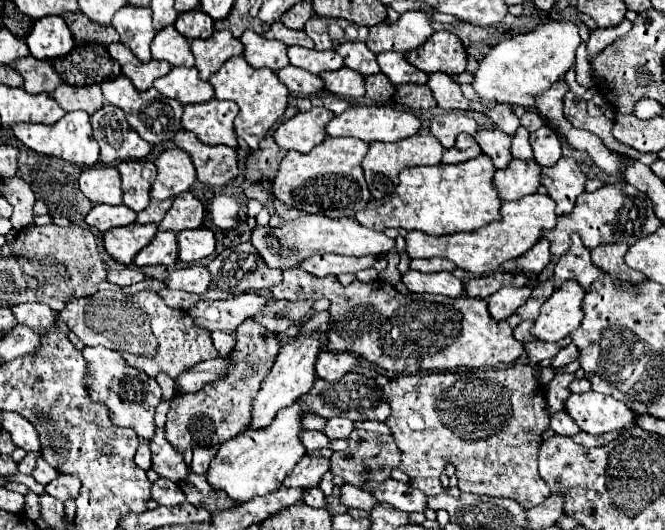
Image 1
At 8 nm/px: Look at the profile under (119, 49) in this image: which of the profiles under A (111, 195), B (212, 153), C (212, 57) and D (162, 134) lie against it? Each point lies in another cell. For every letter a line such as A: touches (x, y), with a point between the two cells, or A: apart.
A: apart
B: apart
C: apart
D: touches (134, 85)

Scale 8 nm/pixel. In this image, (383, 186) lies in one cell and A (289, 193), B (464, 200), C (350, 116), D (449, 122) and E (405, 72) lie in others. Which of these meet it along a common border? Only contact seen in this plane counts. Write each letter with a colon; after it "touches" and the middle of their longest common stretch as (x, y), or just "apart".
A: touches (363, 173)
B: touches (398, 179)
C: touches (397, 140)
D: touches (436, 138)
E: apart

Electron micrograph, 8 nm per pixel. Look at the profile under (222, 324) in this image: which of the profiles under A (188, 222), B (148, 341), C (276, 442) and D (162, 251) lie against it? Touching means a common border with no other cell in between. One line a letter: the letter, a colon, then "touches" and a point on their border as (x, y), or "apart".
A: apart
B: touches (196, 323)
C: apart
D: apart

